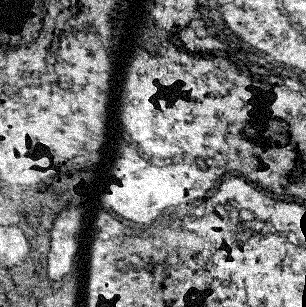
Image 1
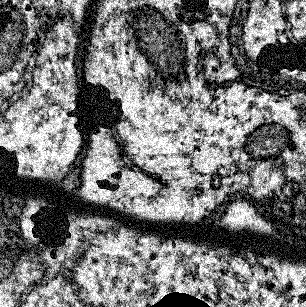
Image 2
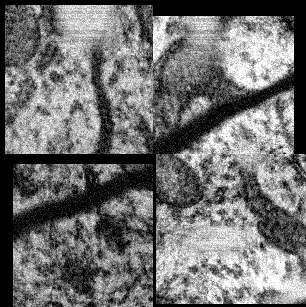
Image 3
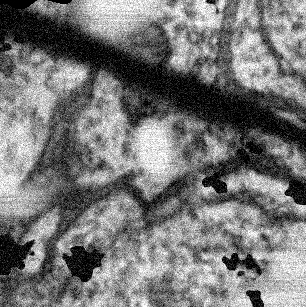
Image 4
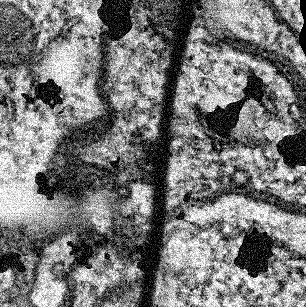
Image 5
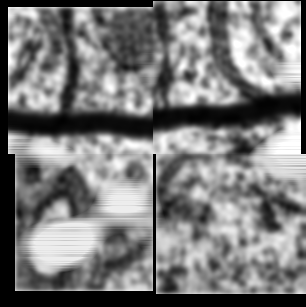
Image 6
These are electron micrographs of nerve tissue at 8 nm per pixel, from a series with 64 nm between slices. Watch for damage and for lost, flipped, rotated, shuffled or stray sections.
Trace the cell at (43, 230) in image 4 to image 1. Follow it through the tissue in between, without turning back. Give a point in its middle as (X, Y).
(70, 232)

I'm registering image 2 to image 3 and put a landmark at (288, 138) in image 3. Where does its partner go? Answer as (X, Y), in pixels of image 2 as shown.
(156, 251)

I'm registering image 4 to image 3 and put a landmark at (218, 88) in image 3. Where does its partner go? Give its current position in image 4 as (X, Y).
(76, 191)

